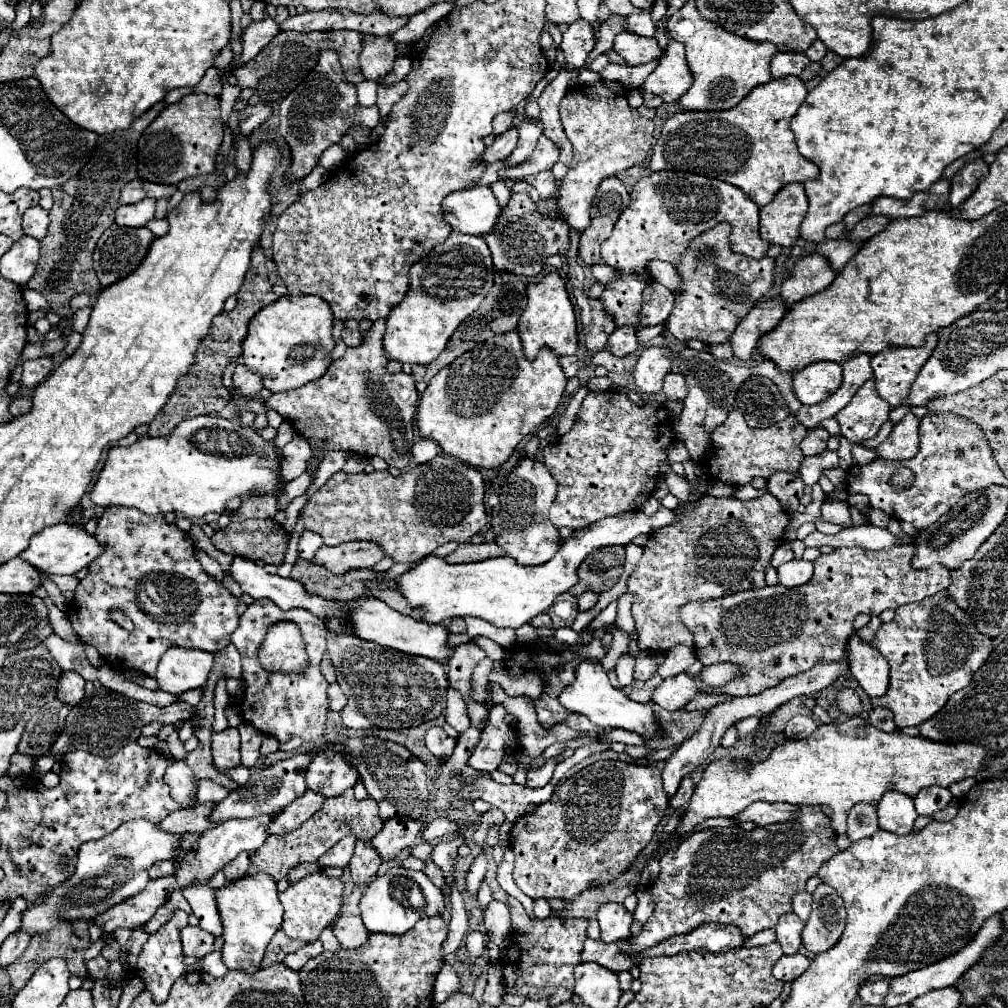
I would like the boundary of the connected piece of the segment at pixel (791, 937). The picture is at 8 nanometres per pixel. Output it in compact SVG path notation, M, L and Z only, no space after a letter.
M785 913L783 917L779 917L775 931L777 931L777 941L781 943L785 955L795 955L801 949L803 927L805 927L803 921L795 913Z

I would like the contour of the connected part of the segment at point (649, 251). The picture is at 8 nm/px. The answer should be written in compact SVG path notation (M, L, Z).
M657 171L639 179L633 185L629 207L621 213L611 237L601 247L603 261L621 271L617 283L609 283L601 295L607 313L615 317L617 325L635 325L639 319L641 293L647 283L637 279L635 273L645 271L647 261L651 259L661 259L677 265L685 245L689 245L689 241L701 231L707 231L721 221L733 225L733 251L753 259L765 257L769 243L759 237L759 207L739 187L683 171Z

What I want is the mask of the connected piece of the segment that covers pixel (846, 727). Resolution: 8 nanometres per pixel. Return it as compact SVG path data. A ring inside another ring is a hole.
M851 717L843 723L835 725L819 725L815 733L807 739L785 739L783 743L777 743L769 757L763 761L753 761L751 757L741 757L741 759L717 759L709 763L703 771L701 781L697 783L693 797L689 801L687 811L681 815L679 825L665 841L657 845L657 849L647 857L649 859L661 859L663 853L667 853L663 847L665 843L671 843L673 839L681 839L687 833L691 833L699 823L713 819L713 817L735 817L741 813L747 805L755 801L765 801L765 803L789 803L789 805L829 805L833 809L831 826L835 832L845 834L847 831L847 811L855 803L871 803L875 805L887 791L901 791L909 797L915 797L923 787L929 785L941 785L949 787L955 781L961 781L965 777L977 777L985 757L997 755L993 751L983 749L981 745L973 743L957 743L957 745L945 745L945 743L935 743L923 737L907 737L901 735L899 731L895 733L885 733L875 729L867 719L863 717Z

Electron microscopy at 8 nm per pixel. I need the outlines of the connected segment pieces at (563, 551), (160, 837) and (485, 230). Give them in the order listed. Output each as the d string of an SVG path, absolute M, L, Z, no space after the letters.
M659 507L657 515L647 517L641 511L625 513L619 517L607 517L589 527L577 529L555 553L555 557L537 567L523 567L517 565L513 557L497 557L485 559L477 563L461 563L449 565L441 557L425 557L415 569L401 575L399 591L409 601L411 607L421 607L425 611L423 621L427 623L441 623L447 617L481 617L495 627L511 627L519 629L521 625L529 623L535 615L545 613L553 603L555 597L567 593L573 585L579 583L577 569L579 563L589 555L589 551L597 547L609 545L627 545L639 533L653 533L667 523L673 523L677 517L673 511Z
M131 821L103 839L83 843L77 853L75 873L21 913L21 929L33 937L55 929L59 923L75 923L79 919L91 921L113 905L141 893L149 881L147 869L159 859L171 859L177 839L179 835L167 835L153 823Z
M471 187L447 195L443 213L455 231L467 235L489 235L501 215L501 205L491 187Z

